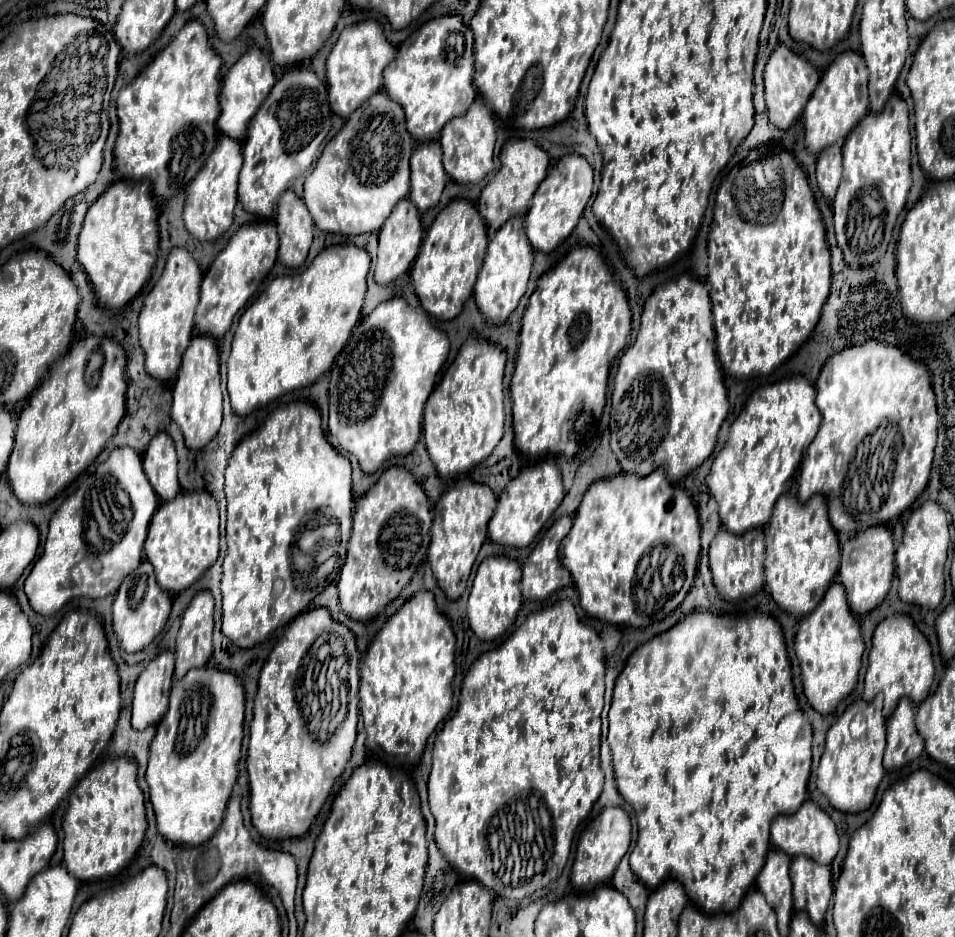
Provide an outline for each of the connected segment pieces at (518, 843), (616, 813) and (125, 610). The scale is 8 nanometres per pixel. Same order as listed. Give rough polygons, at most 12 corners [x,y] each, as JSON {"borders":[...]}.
{"borders":[[[560,600],[462,682],[428,778],[522,900],[598,800],[604,642]],[[606,806],[578,838],[572,886],[610,880],[630,844],[628,814]],[[148,560],[124,578],[114,632],[126,652],[164,628],[172,596]]]}

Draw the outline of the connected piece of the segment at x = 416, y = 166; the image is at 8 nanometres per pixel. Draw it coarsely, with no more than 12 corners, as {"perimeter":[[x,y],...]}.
{"perimeter":[[440,144],[410,158],[410,200],[420,212],[438,204],[448,174]]}

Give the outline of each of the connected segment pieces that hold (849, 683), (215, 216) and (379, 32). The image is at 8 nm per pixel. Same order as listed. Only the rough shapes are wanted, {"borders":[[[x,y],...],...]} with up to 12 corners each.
{"borders":[[[834,582],[798,622],[804,694],[820,714],[854,690],[860,624]],[[218,136],[186,186],[184,224],[198,240],[232,226],[242,144]],[[378,20],[346,26],[326,60],[346,118],[382,88],[396,48]]]}

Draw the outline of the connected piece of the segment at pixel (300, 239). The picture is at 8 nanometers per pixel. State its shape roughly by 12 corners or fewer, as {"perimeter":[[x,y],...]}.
{"perimeter":[[292,190],[278,200],[274,220],[278,260],[290,268],[308,256],[314,222]]}

